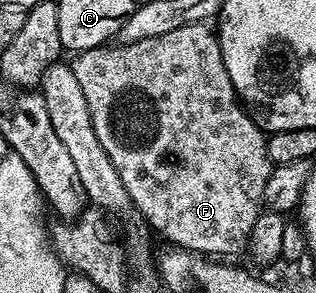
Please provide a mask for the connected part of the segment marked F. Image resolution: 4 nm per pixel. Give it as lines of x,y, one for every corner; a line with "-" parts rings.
209,23
183,25
183,29
175,29
171,33
163,33
163,37
147,37
147,41
106,45
87,49
72,60
71,66
75,78
83,88
83,97
87,97
87,109
91,109
91,125
95,125
95,134
103,144
107,157
111,157
111,165
119,169
119,177
123,177
123,185
127,185
127,193
131,201
139,209
146,224
157,234
161,233
169,239
172,246
180,250
193,251
207,257
233,257
239,251
244,252
248,246
251,229
254,228
257,215
263,211
265,186
275,164
269,159
266,132
253,120
252,115
237,98
237,91
231,85
231,77
227,73
227,65
223,65
223,53
219,49
216,30

